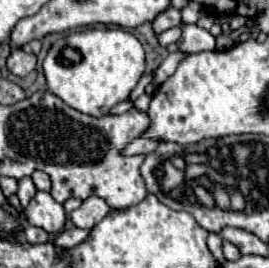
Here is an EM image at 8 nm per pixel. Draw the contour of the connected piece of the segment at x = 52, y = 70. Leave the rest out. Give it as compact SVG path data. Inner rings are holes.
M87 28L59 38L43 60L43 72L49 90L67 106L89 116L105 116L139 82L145 72L145 52L141 42L121 28Z

